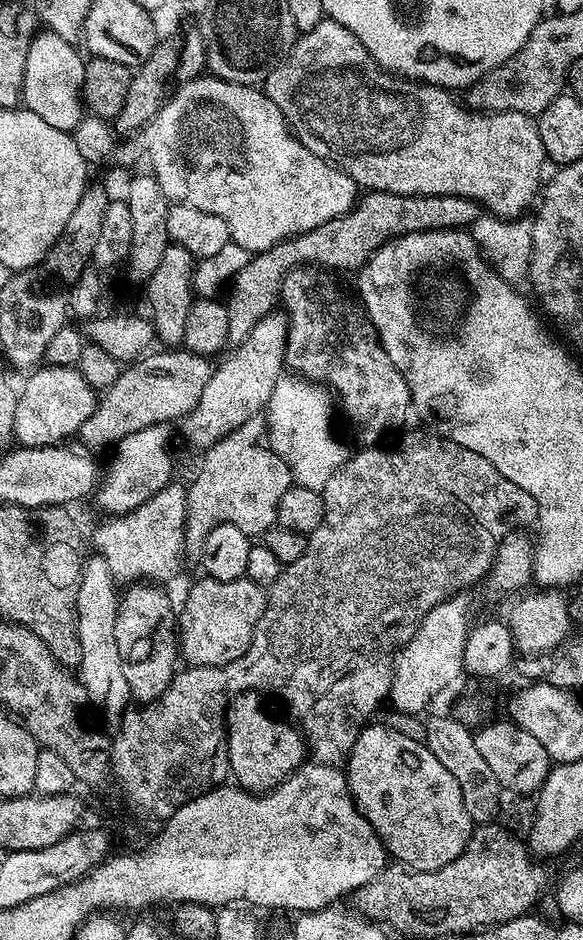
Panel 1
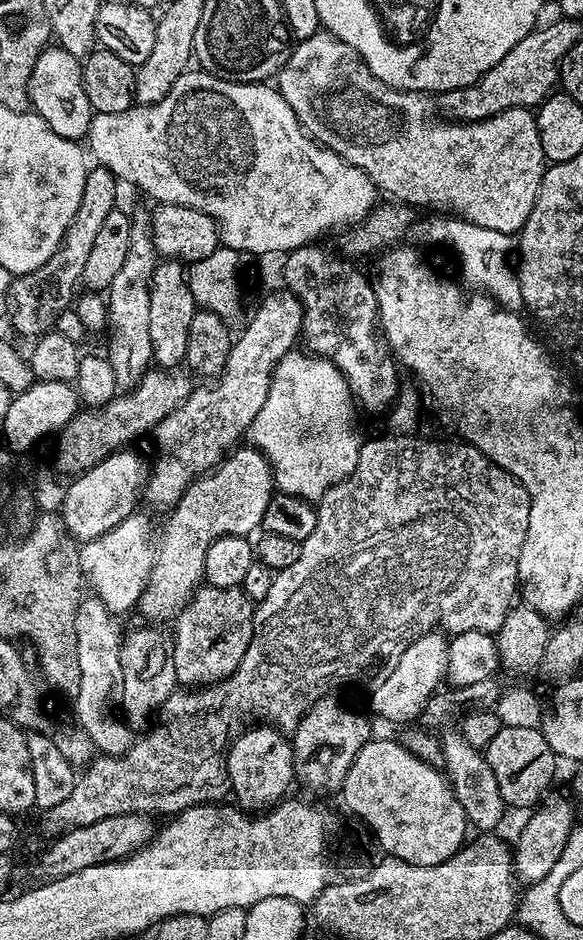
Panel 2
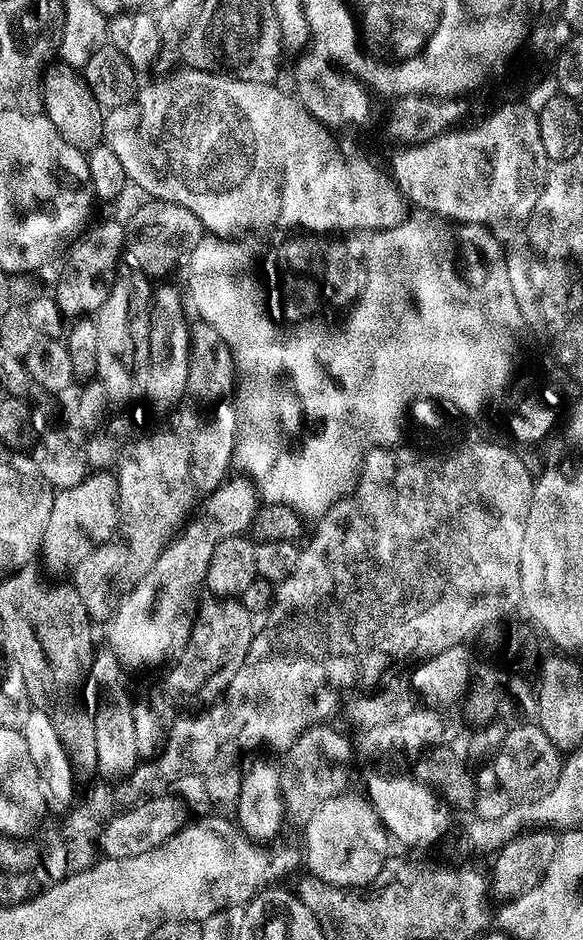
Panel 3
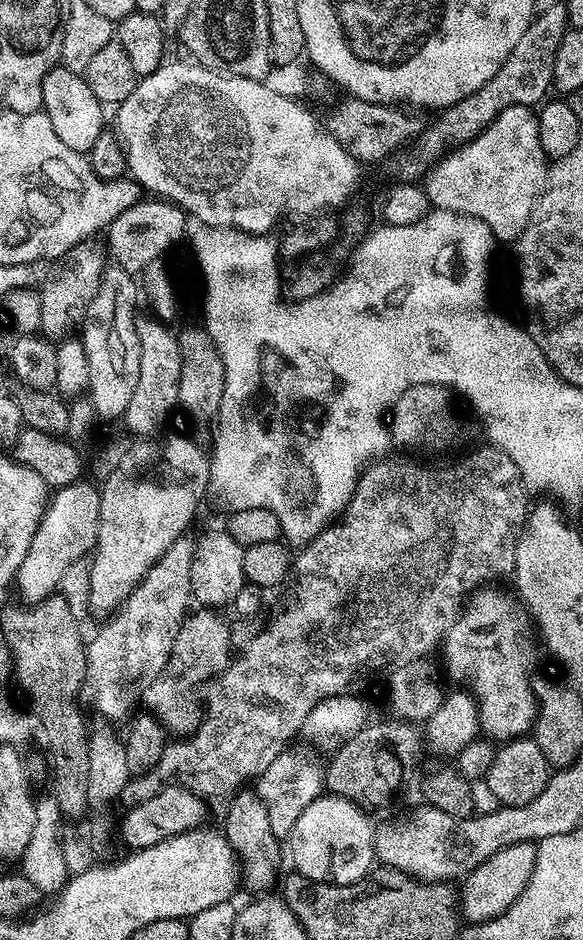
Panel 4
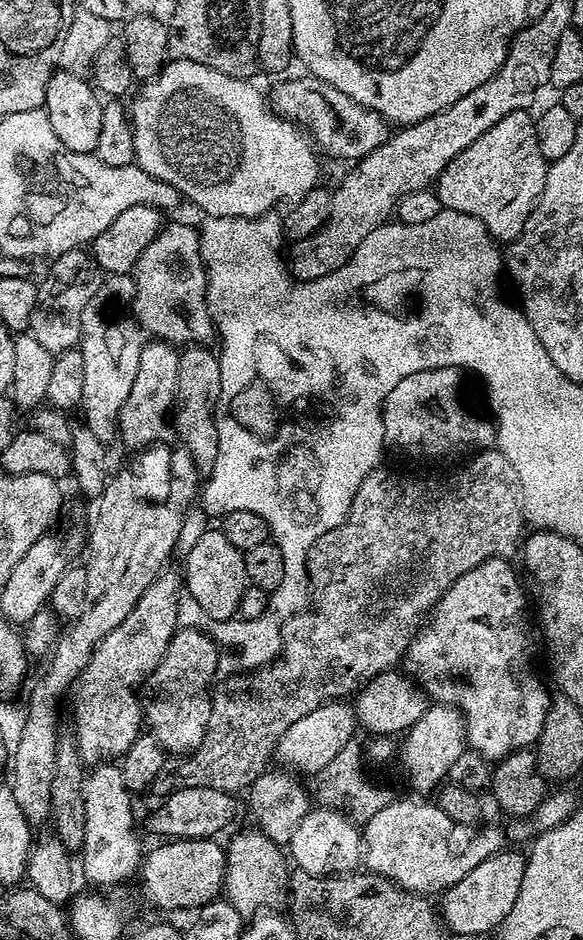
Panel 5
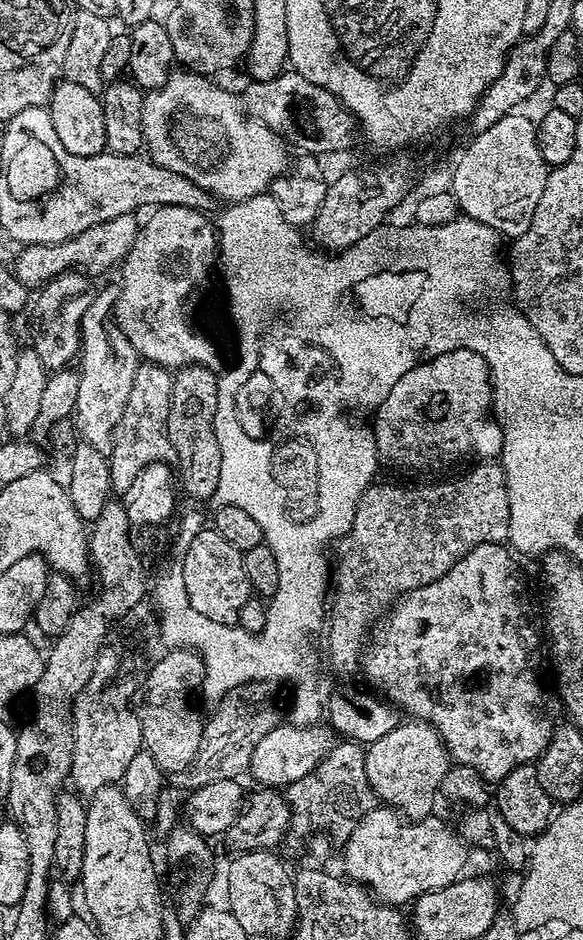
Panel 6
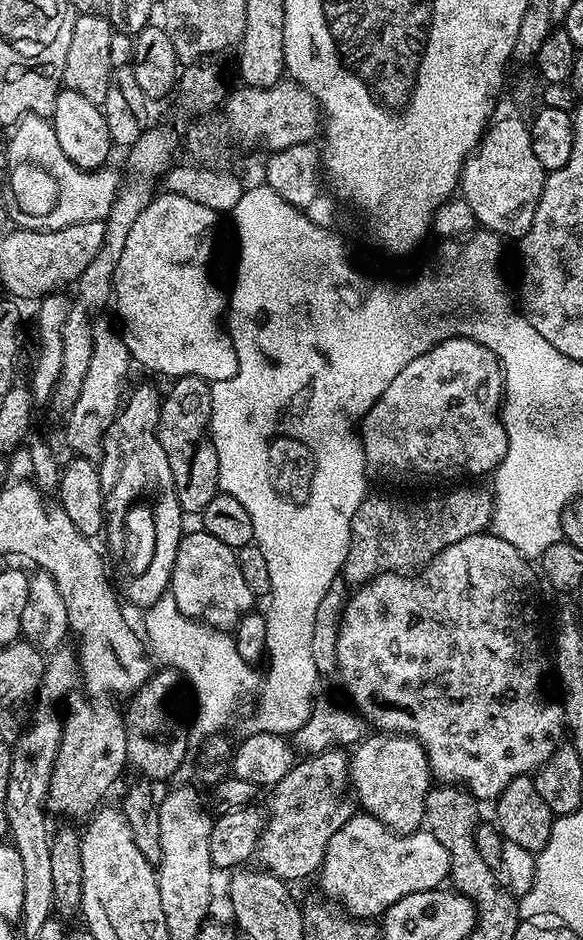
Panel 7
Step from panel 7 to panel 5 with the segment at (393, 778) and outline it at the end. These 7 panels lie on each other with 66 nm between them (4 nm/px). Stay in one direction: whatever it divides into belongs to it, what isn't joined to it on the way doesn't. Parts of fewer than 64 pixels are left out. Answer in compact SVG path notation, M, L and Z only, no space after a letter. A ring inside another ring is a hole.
M433 703L424 711L424 716L418 718L418 722L414 722L414 726L408 729L403 740L404 749L402 747L399 749L398 759L400 758L401 762L404 763L404 768L408 771L408 780L412 783L412 788L416 792L435 793L445 783L450 766L454 766L454 761L458 758L458 754L466 751L462 717L459 711L450 704Z

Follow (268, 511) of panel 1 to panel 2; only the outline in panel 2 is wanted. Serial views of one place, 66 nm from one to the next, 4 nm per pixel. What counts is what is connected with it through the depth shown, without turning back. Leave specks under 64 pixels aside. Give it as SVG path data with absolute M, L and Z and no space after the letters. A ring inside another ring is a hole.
M240 446L229 451L210 472L205 472L182 494L176 507L171 509L164 541L159 541L156 565L148 585L140 594L138 612L148 622L175 621L192 593L204 580L206 550L223 536L251 537L255 528L264 522L266 508L274 495L272 465L261 452L251 446Z

